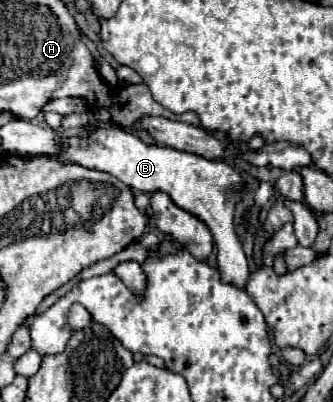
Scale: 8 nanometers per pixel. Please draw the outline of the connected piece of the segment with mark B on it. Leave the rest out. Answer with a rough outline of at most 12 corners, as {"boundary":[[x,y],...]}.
{"boundary":[[121,127],[47,157],[165,191],[213,233],[221,281],[245,287],[241,175]]}

